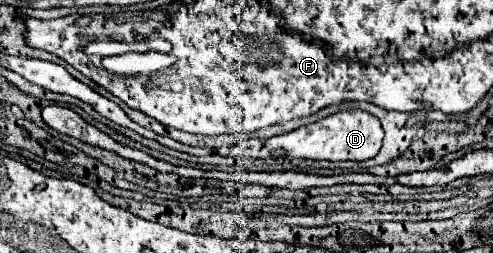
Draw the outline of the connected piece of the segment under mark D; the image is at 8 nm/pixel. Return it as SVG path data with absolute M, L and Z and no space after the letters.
M338 111L326 119L268 139L266 143L250 141L250 157L288 157L288 159L326 159L326 161L366 161L372 159L382 145L384 131L380 121L364 111Z

